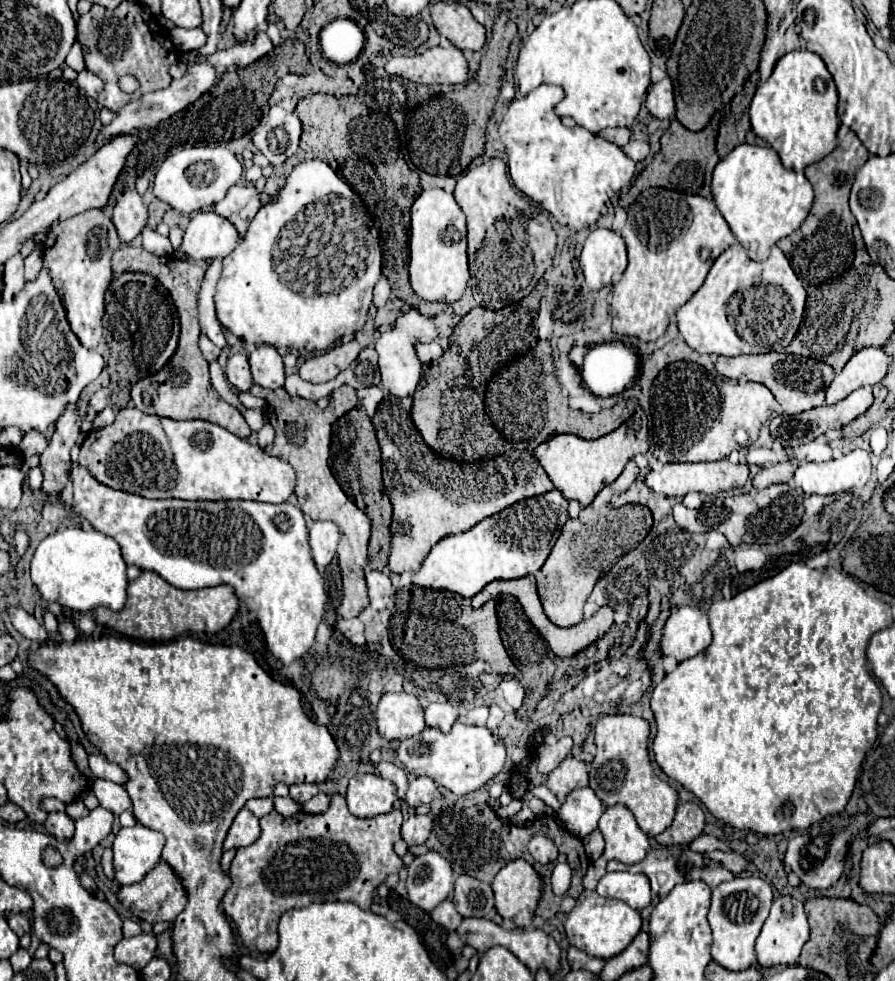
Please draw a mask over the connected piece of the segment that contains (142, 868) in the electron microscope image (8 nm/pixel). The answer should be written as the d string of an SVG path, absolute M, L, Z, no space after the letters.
M143 824L121 828L113 840L113 866L121 886L141 882L151 872L165 844L165 836Z

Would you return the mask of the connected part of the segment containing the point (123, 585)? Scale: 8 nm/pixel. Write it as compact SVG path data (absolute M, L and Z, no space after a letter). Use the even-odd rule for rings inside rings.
M69 526L47 536L31 560L31 580L47 602L57 602L75 612L91 612L97 606L121 612L127 600L127 574L119 544L97 530L85 532Z

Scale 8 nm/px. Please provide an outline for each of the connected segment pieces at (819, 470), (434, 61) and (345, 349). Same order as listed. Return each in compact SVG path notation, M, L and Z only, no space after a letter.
M853 450L829 462L805 462L795 470L795 482L805 494L835 494L853 486L865 486L871 476L871 458L865 450Z
M435 46L415 56L395 56L385 64L389 74L417 84L461 84L467 80L469 64L455 46Z
M357 340L341 342L341 344L333 346L331 350L305 360L299 366L299 376L307 382L313 382L313 384L329 382L341 370L345 370L357 358L359 352L361 352L361 344Z

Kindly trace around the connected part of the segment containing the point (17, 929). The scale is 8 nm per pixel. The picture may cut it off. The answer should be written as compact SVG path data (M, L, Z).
M9 914L7 916L7 922L11 926L11 930L17 934L17 936L23 936L27 932L31 932L31 922L25 914Z

